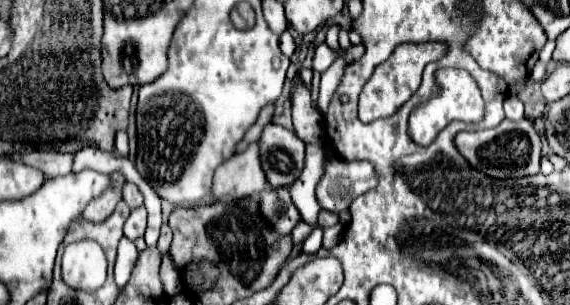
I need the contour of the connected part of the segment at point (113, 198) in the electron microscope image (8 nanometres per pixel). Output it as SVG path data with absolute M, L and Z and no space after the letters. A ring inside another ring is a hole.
M111 174L111 178L115 180L115 186L107 190L103 196L89 202L89 206L83 210L85 222L101 222L101 220L107 220L109 214L113 214L113 208L121 200L121 186L125 184L125 178L121 174Z

